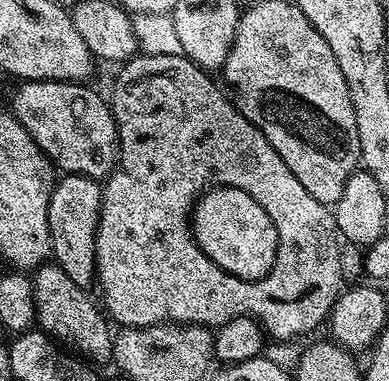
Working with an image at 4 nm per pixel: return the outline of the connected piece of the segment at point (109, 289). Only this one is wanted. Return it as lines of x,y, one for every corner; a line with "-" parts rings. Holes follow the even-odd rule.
137,54
123,65
124,68
116,76
116,85
112,88
110,95
110,107
112,116
116,120
116,129
120,139
120,159
118,167
103,181
100,194
100,221
96,227
96,279
95,283
100,284
100,296
103,311
109,321
125,328
145,328
155,324
202,324
209,330
215,330
221,324
230,322
239,316
249,316
251,320
260,323
261,328
269,337
276,340
292,340
295,336
304,336
307,332
315,330
319,324
323,325
327,321
336,299
345,287
344,264
340,261
340,244
342,237
336,228
336,217
333,209
329,205
318,202
298,178
290,171
290,166
278,158
278,150
266,142
262,130
258,130
244,115
236,109
236,105
226,95
225,89
219,83
215,84
211,80
209,73
200,68
193,60
181,54
-
224,185
226,187
236,187
244,190
246,194
254,198
259,206
262,206
273,219
274,226
278,232
278,246
276,264
270,270
268,276
261,280
244,281
242,278
235,277
234,274
227,273
226,270
215,264
210,258
198,248
196,240
192,234
190,217
192,215
193,204
202,192
213,186

